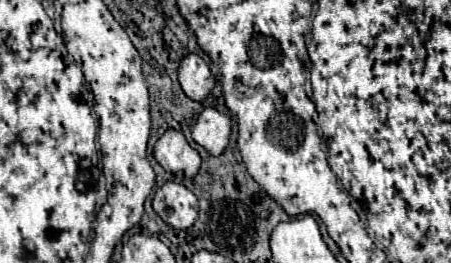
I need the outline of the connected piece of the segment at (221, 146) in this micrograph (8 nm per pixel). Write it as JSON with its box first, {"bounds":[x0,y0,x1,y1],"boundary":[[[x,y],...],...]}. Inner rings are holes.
{"bounds":[193,108,231,156],"boundary":[[[205,108],[193,128],[193,140],[213,156],[219,156],[225,150],[229,144],[229,134],[231,118],[217,112],[215,108]]]}

